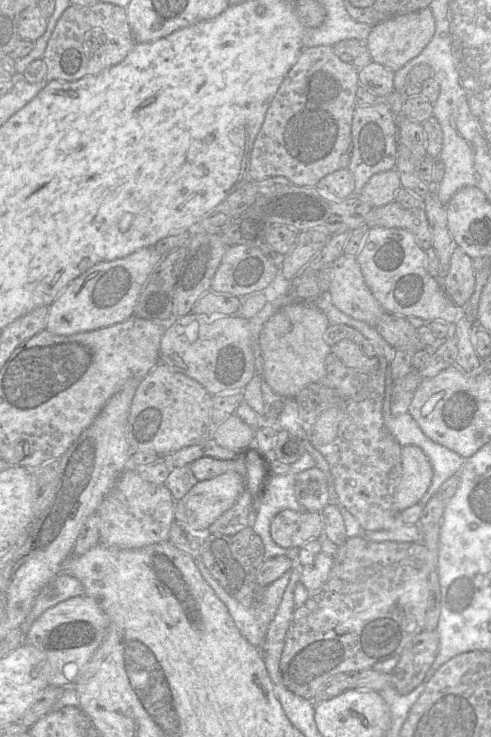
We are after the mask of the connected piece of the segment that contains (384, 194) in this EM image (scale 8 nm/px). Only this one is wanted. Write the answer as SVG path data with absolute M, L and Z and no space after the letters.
M392 169L372 175L357 196L372 208L377 208L393 202L401 187L399 174Z

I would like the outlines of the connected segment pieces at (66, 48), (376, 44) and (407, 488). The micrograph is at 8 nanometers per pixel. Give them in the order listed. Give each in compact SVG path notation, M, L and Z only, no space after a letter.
M106 2L90 6L71 4L57 21L42 57L46 65L46 80L76 81L99 74L122 62L135 43L126 7Z
M430 7L388 19L372 26L365 42L372 61L391 71L398 71L428 45L435 33L435 20Z
M403 446L401 458L402 473L394 495L395 506L400 512L420 502L433 478L432 465L420 447Z

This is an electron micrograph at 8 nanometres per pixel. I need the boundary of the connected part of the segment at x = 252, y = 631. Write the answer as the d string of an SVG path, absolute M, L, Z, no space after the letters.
M194 558L194 561L204 580L227 607L242 636L253 646L261 647L269 624L274 618L289 583L291 570L285 572L267 587L259 589L257 601L254 604L244 606L223 589L201 558Z

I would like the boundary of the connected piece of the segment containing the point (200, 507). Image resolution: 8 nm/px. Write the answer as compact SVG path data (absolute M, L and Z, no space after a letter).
M236 472L198 481L183 498L175 502L174 520L190 531L206 530L234 505L243 491L244 478Z

